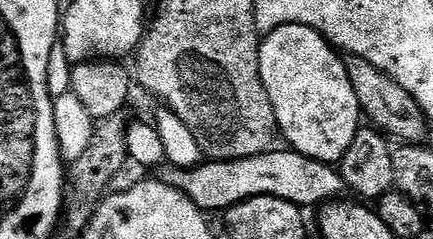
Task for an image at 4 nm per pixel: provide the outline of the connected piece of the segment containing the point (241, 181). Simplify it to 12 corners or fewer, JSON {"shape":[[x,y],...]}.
{"shape":[[270,148],[163,181],[202,212],[251,197],[317,208],[340,195],[330,163]]}

